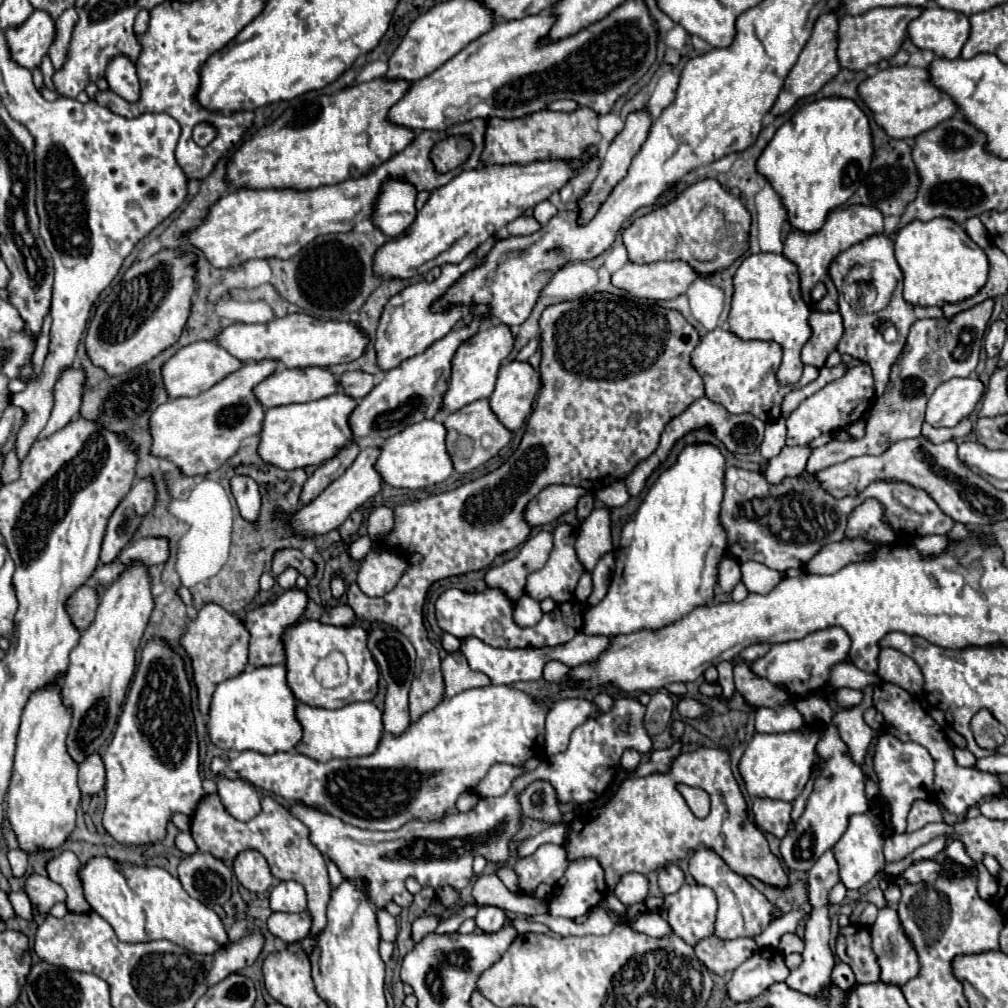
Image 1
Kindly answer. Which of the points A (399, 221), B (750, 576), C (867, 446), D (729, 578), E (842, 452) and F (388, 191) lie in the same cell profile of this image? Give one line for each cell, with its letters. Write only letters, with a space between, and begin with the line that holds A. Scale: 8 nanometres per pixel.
A F
B
C E
D

